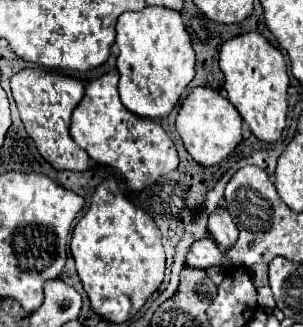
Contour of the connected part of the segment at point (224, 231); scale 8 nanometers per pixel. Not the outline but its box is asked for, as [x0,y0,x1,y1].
[209,207,239,249]

